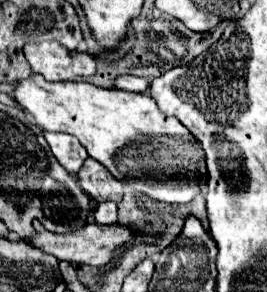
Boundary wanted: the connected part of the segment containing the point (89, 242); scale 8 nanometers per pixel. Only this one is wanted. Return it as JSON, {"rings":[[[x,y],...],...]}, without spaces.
{"rings":[[[34,221],[34,229],[36,235],[30,239],[30,245],[34,245],[36,249],[42,249],[48,255],[54,255],[60,261],[68,261],[68,263],[86,263],[86,265],[94,265],[94,267],[102,267],[112,259],[112,251],[120,245],[126,245],[131,242],[132,229],[122,229],[118,225],[106,227],[106,225],[96,225],[96,223],[88,223],[82,229],[76,229],[76,233],[68,233],[68,235],[58,235],[52,231],[46,231],[40,221]]]}

